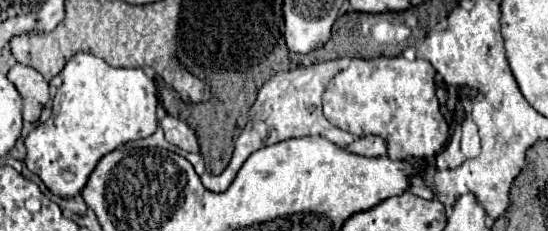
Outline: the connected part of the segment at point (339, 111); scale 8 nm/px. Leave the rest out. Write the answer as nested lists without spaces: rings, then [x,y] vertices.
[[[404,57],[352,59],[350,67],[346,71],[340,71],[324,91],[324,117],[332,125],[352,133],[354,137],[366,137],[366,135],[382,137],[388,147],[388,157],[394,161],[435,157],[448,142],[450,126],[440,113],[434,77],[436,69],[424,59],[414,61],[408,61]]]

